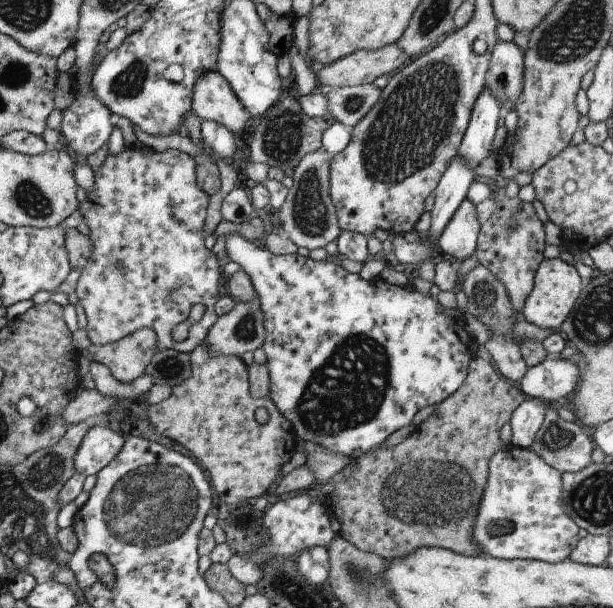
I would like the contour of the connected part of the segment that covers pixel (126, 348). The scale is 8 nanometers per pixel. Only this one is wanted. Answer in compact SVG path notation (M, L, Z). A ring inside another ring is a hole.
M140 329L131 335L127 335L123 339L109 345L90 344L84 355L91 359L93 363L101 363L113 375L113 379L117 379L119 383L133 383L137 377L143 375L145 367L148 366L149 357L154 355L155 351L155 335L151 329Z

